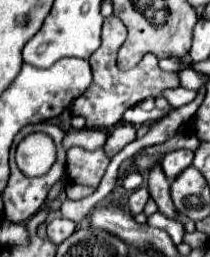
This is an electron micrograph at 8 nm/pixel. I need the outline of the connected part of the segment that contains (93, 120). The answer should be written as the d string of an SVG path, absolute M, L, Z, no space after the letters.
M108 16L104 18L104 26L102 26L102 46L90 56L90 66L92 66L92 84L88 86L88 90L84 94L80 94L74 102L74 108L72 108L72 114L74 116L84 116L86 118L86 126L88 128L106 128L106 130L112 130L120 120L122 120L122 114L140 104L144 98L152 96L152 98L158 98L164 90L168 88L178 88L180 82L178 82L178 74L174 72L164 72L160 70L158 66L158 60L152 58L152 54L144 56L142 62L132 68L132 70L120 70L116 66L116 56L118 56L118 50L120 50L120 44L124 44L126 40L126 28L122 24L122 20L118 16Z

